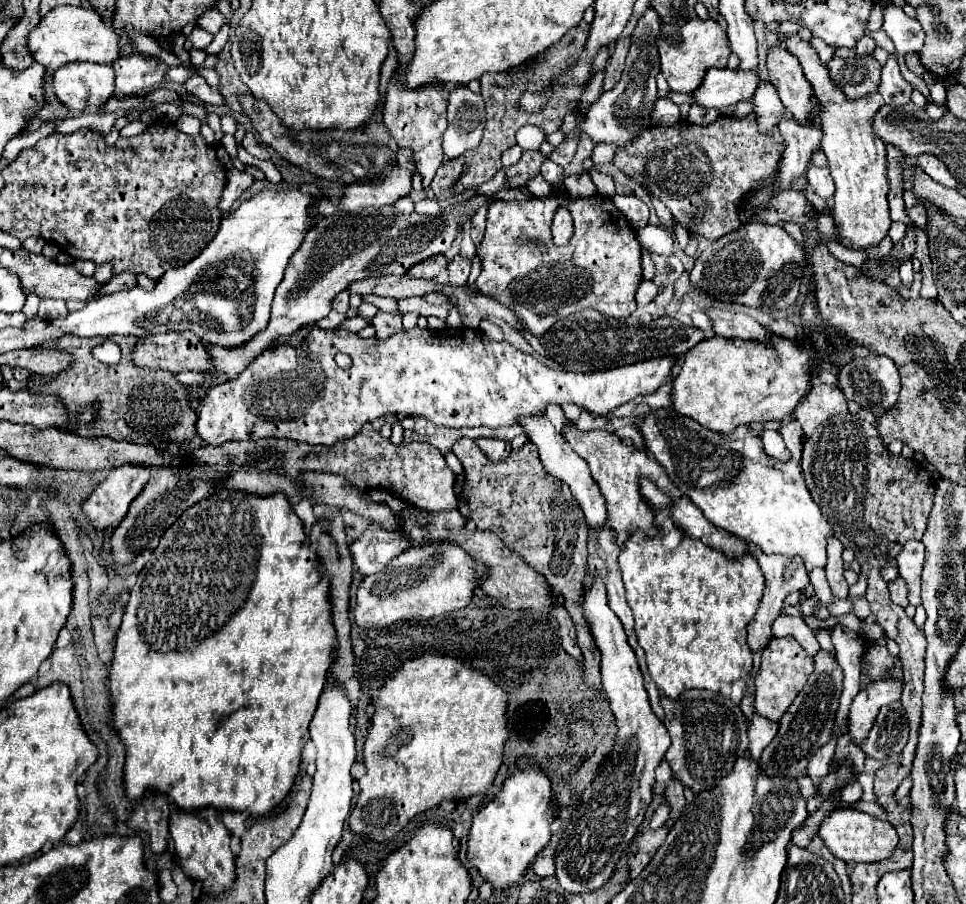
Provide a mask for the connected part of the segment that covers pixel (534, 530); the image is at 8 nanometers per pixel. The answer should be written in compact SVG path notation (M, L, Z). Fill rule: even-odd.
M466 437L458 439L452 449L462 461L466 473L462 491L458 493L458 511L462 517L472 519L480 531L492 531L500 535L508 549L516 551L526 563L530 563L530 567L542 573L554 591L562 593L564 607L576 625L580 641L578 647L584 655L586 683L594 689L600 689L600 651L590 635L590 623L586 623L586 617L582 615L584 579L588 573L588 525L578 501L570 493L570 487L544 471L538 451L530 441L526 441L520 449L514 449L510 457L500 463L488 461L476 443ZM548 537L558 537L558 545L548 545Z

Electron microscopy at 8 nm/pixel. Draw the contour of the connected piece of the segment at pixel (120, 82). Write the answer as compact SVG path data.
M142 53L120 57L112 67L116 71L116 95L120 97L156 89L168 71L168 65L164 61Z

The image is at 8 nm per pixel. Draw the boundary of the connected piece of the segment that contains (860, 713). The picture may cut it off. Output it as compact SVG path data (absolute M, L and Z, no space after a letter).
M882 679L882 681L872 681L868 689L860 691L854 697L854 703L852 703L850 715L848 715L848 719L850 719L848 729L850 729L850 737L852 737L854 745L862 747L880 707L898 701L900 695L902 695L902 683Z

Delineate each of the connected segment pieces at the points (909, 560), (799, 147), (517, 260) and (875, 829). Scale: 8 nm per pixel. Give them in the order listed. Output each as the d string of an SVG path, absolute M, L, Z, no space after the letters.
M908 541L896 561L898 561L898 567L900 567L900 575L908 583L910 605L918 607L922 603L922 599L920 599L920 573L922 573L922 565L924 565L922 543L920 541Z
M782 117L778 123L780 133L784 135L786 141L786 151L780 161L780 171L778 171L778 191L784 189L790 181L796 177L804 175L806 169L810 167L810 157L816 149L820 149L820 139L822 139L822 129L820 125L802 125L792 117Z
M556 189L544 199L530 197L524 203L494 201L488 207L486 235L478 247L482 255L478 291L512 309L536 337L558 319L588 307L616 319L636 311L634 293L642 283L642 267L634 227L606 195L572 199L574 235L566 247L558 247L552 243L550 225L556 209L566 203L564 191Z
M834 809L830 811L824 821L820 823L818 835L822 839L822 843L832 851L834 857L842 859L844 863L874 863L874 861L882 861L886 857L892 855L892 851L898 845L898 835L894 831L894 827L888 821L870 817L862 811L856 809Z

